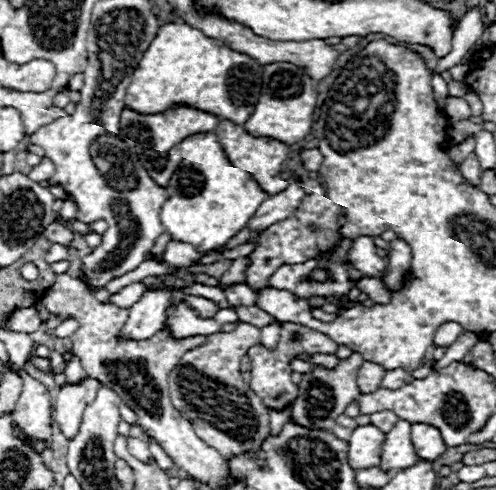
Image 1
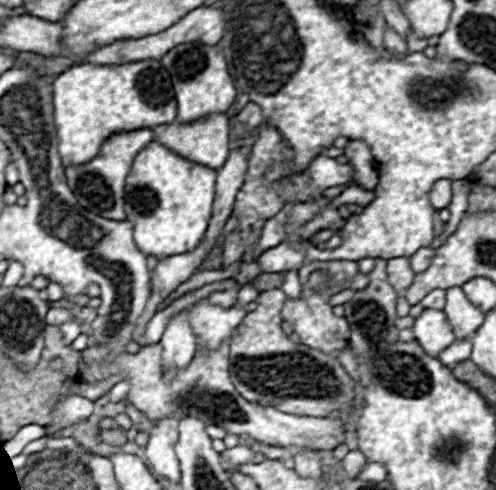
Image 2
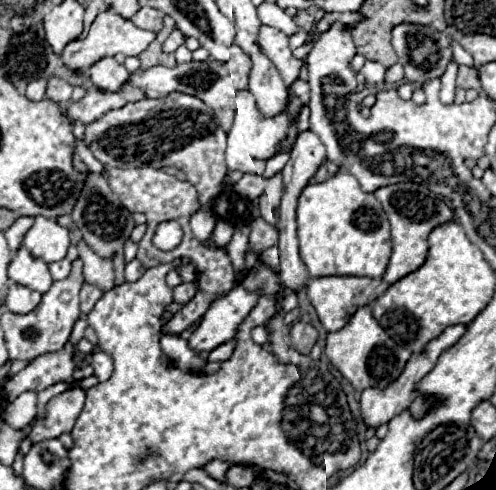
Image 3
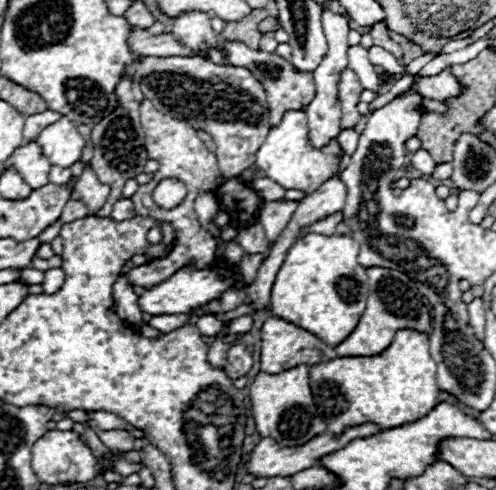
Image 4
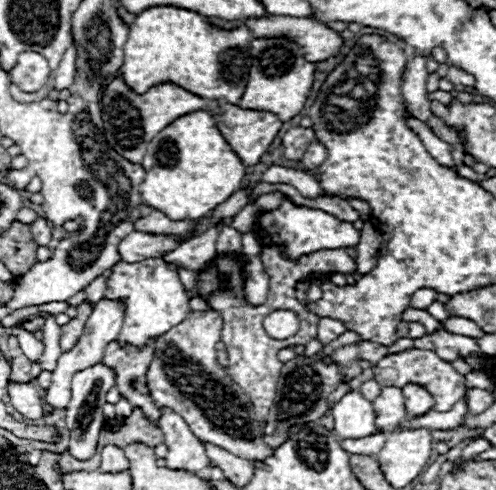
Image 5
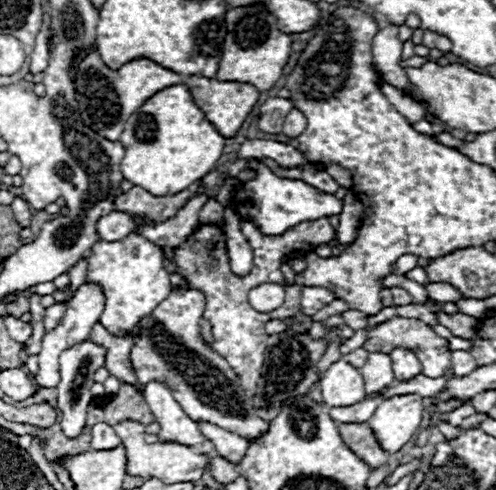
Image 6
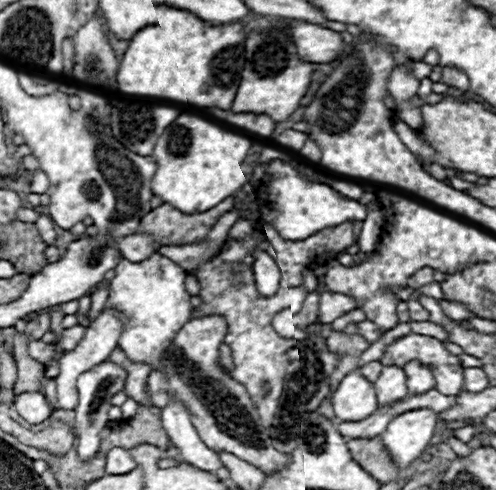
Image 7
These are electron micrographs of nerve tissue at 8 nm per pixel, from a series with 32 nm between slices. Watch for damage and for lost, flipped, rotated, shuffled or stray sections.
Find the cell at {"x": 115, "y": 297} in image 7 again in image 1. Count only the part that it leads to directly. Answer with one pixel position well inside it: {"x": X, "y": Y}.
{"x": 183, "y": 324}

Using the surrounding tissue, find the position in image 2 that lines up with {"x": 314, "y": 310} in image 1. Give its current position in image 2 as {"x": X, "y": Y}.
{"x": 317, "y": 244}

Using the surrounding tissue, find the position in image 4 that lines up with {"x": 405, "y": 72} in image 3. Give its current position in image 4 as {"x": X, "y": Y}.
{"x": 451, "y": 175}

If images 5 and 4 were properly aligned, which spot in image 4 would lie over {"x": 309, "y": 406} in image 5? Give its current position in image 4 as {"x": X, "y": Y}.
{"x": 105, "y": 133}

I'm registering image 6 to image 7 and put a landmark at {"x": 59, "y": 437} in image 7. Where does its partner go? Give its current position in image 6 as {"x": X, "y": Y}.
{"x": 44, "y": 413}

